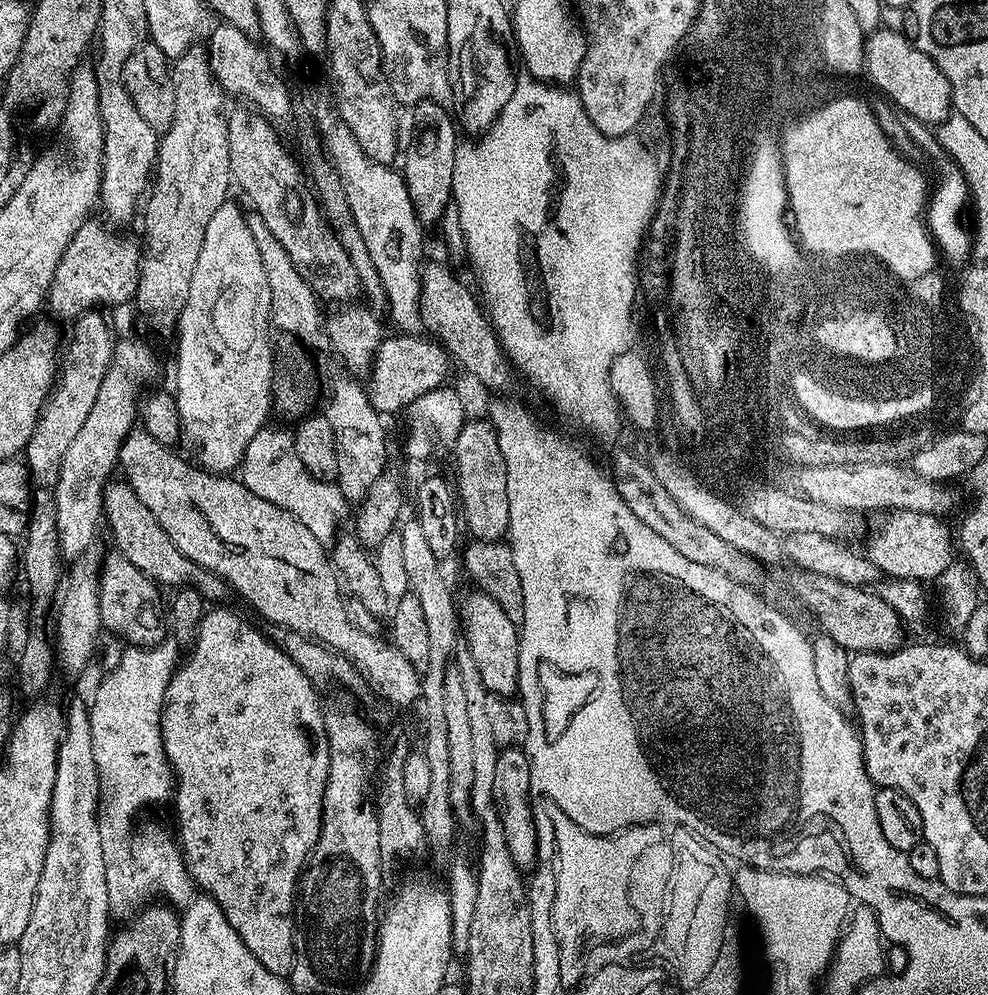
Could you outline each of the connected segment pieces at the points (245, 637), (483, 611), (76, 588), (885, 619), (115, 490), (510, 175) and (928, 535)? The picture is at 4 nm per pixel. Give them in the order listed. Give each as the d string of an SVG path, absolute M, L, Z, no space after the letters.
M212 606L200 617L200 625L196 630L196 639L191 645L188 657L173 671L168 679L168 689L164 694L164 709L160 715L160 729L164 753L174 773L174 800L176 796L176 828L180 831L178 843L184 858L184 865L192 876L193 885L201 893L207 894L218 902L222 914L226 914L226 922L234 926L238 938L246 942L246 950L258 958L270 974L291 977L294 966L294 938L297 925L294 923L294 897L298 892L301 875L306 861L312 854L312 847L320 837L320 818L324 807L324 787L328 781L330 766L330 750L326 738L324 712L316 701L317 689L302 674L298 667L279 643L267 640L252 624L247 624L236 612L224 606Z
M471 590L458 600L459 627L462 629L463 643L470 650L470 658L478 665L478 674L484 689L493 696L513 697L518 690L518 650L520 633L518 625L506 618L506 613L490 594Z
M80 558L67 569L56 591L54 618L56 614L56 632L54 628L54 656L68 672L80 672L88 664L96 639L102 633L100 611L98 610L98 592L100 577L97 565L92 565L87 558Z
M799 569L793 573L790 578L793 594L812 611L813 618L820 623L819 631L849 653L894 652L905 643L905 625L900 623L898 614L875 591L806 570Z
M109 482L104 485L102 491L102 520L105 525L108 523L108 528L112 531L112 540L116 543L113 544L115 551L124 555L126 562L142 570L142 574L146 574L158 586L165 589L168 587L168 590L195 588L205 601L223 601L220 599L223 598L224 592L226 593L226 588L220 577L186 558L186 554L182 554L182 550L178 550L178 546L170 542L166 530L158 526L154 514L150 514L150 510L142 506L131 486L126 482L119 483Z
M524 78L517 83L514 94L510 94L510 102L506 102L491 128L477 140L480 140L477 144L461 143L456 149L452 200L458 210L466 256L472 259L472 268L480 279L479 295L496 331L496 339L500 341L503 355L510 361L511 367L517 373L524 372L526 379L533 380L552 399L558 411L565 412L572 420L580 420L581 426L592 432L604 432L614 427L620 418L622 420L616 397L608 387L610 366L614 358L633 347L632 339L638 334L637 325L627 326L626 317L626 306L630 304L636 308L638 304L638 286L632 280L632 226L646 214L640 208L640 202L648 196L646 190L652 186L648 176L644 176L644 170L636 164L640 149L636 141L627 136L604 136L600 133L594 122L590 122L575 91L535 78Z
M905 508L889 511L885 516L884 525L868 540L868 560L890 578L935 582L954 560L954 536L948 533L945 521L934 514Z

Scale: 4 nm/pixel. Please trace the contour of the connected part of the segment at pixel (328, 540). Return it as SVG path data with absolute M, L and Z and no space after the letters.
M265 426L244 451L241 460L240 479L258 498L294 514L318 542L323 546L331 545L338 529L335 526L338 516L344 508L343 487L335 482L317 482L302 466L297 452L293 449L294 434L282 428Z

